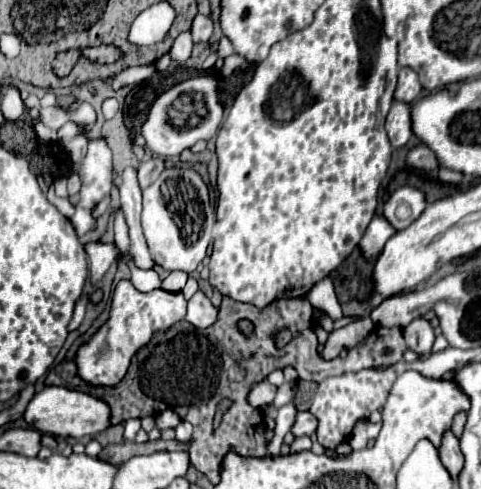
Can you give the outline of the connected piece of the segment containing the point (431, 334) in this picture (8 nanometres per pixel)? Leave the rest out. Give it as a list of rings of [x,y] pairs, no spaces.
[[[423,316],[415,318],[409,326],[403,328],[403,336],[405,342],[411,350],[415,350],[417,354],[421,354],[421,358],[427,358],[431,354],[431,346],[435,340],[435,330],[431,328],[429,320],[425,320]]]

